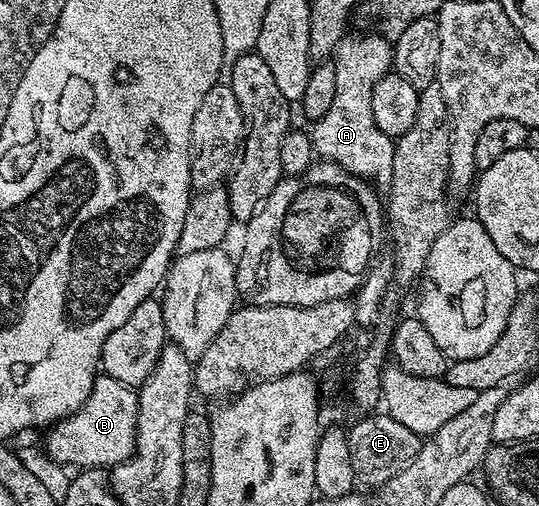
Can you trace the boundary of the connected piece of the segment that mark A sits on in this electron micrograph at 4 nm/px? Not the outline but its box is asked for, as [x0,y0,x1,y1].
[310,32,396,186]

